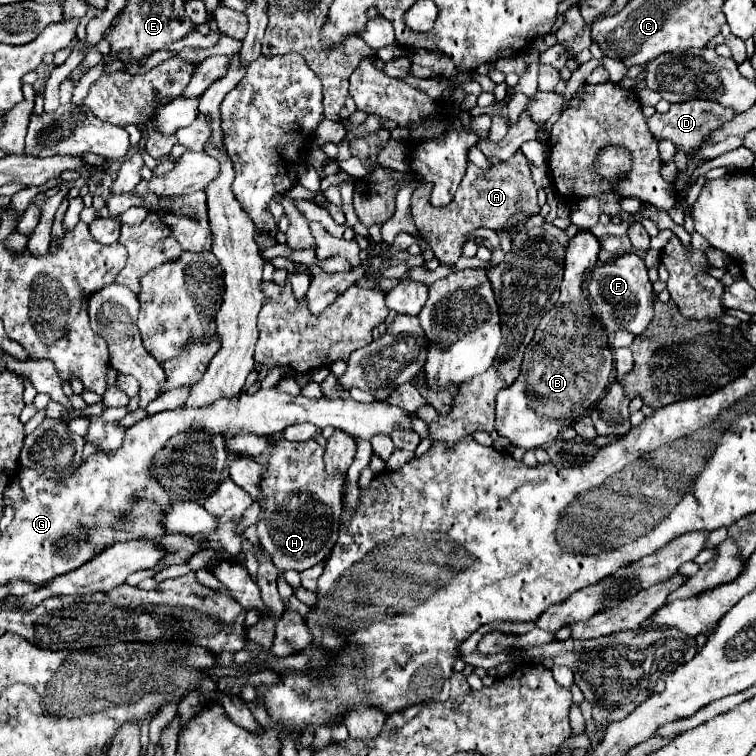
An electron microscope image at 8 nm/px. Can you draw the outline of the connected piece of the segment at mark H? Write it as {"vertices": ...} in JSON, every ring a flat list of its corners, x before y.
{"vertices":[[277,439,269,451,269,471,261,483,265,517,257,523,261,547,273,555,277,569,303,571,329,557,339,531,345,473,325,473,325,451,317,441,289,443]]}

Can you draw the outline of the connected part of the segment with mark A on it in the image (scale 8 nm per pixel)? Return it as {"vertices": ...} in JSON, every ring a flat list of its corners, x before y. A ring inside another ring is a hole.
{"vertices":[[517,151,509,161,499,163,491,167,489,171,483,171,475,165,467,165,467,173,463,181,459,183,453,201,445,207,433,207,429,199,423,193,423,187,419,185,413,191,411,197,411,211,415,217,415,225,421,233,423,239,429,241,435,257,443,265,455,265,457,259,461,257,461,247,465,243,465,233,477,227,487,227,487,229,503,229,509,225,509,221,517,213,525,215,537,215,541,211,539,201,537,201,537,187,531,177,529,163,523,155,523,151],[423,207,423,209,419,209]]}

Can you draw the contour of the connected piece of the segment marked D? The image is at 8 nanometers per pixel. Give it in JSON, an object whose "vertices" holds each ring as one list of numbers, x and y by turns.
{"vertices":[[691,99,691,101,683,101,683,103,675,103,671,105,671,109,667,113,655,113,651,119,647,119,647,127,653,133,653,137,657,141,661,139,669,139,677,145,677,149,685,151,687,155,695,155,697,151,701,151,703,147,709,145,709,135,715,129,721,129,725,123,733,121,737,113,733,113,733,109,729,107,721,107,715,101,707,101,707,99]]}

